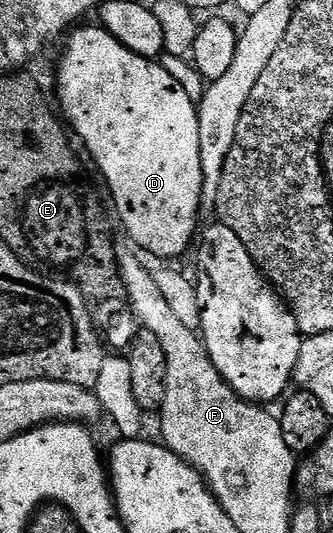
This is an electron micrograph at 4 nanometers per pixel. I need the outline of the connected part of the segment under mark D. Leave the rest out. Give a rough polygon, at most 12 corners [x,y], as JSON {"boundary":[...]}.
{"boundary":[[99,25],[67,36],[59,110],[127,238],[197,234],[197,104]]}

